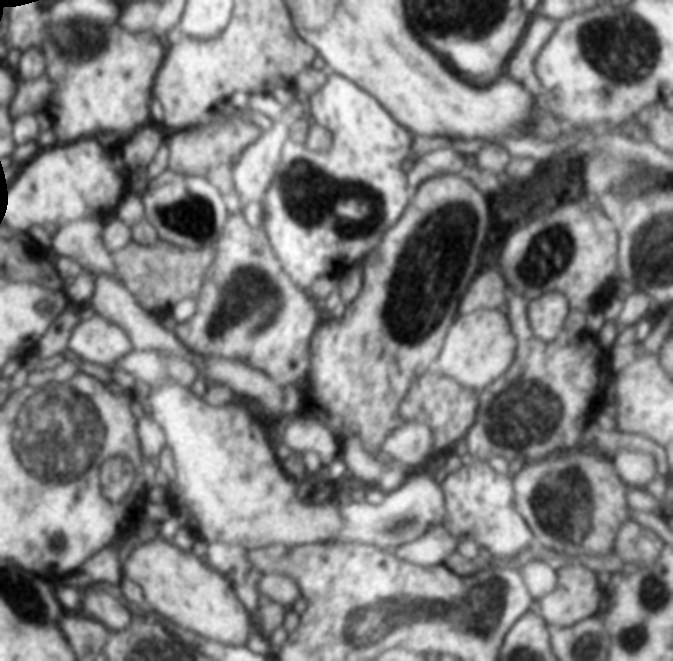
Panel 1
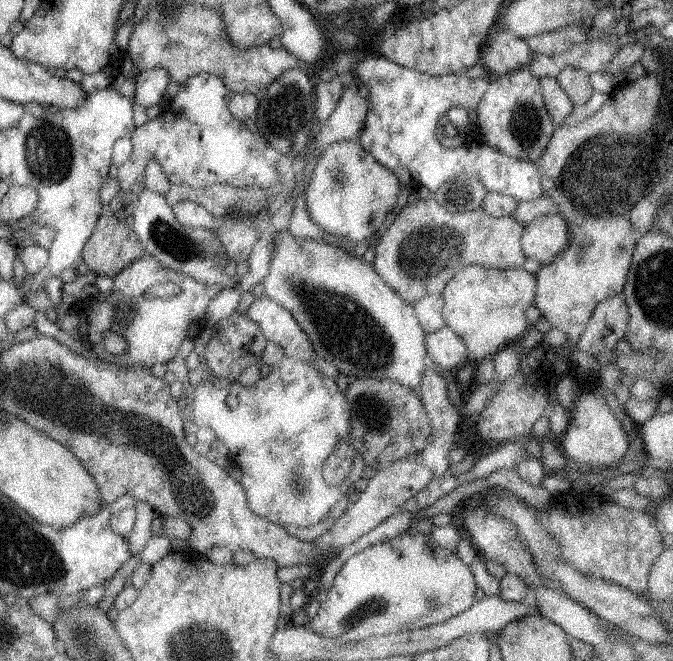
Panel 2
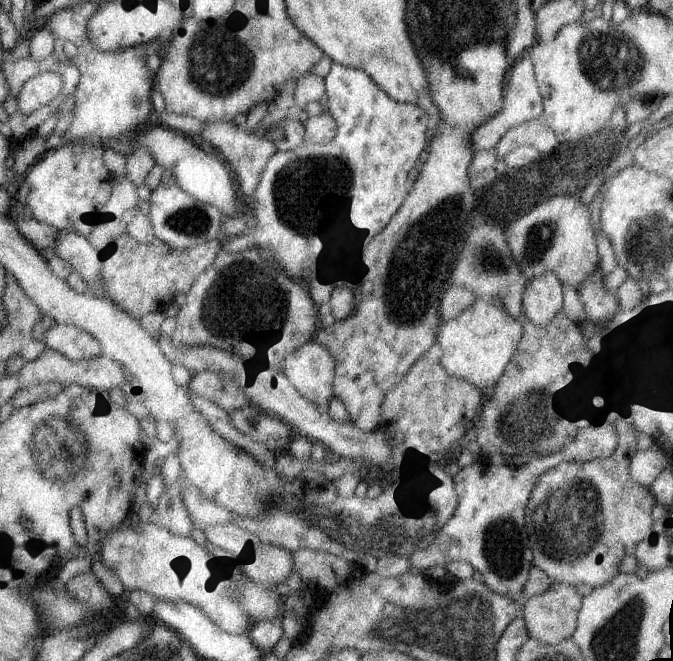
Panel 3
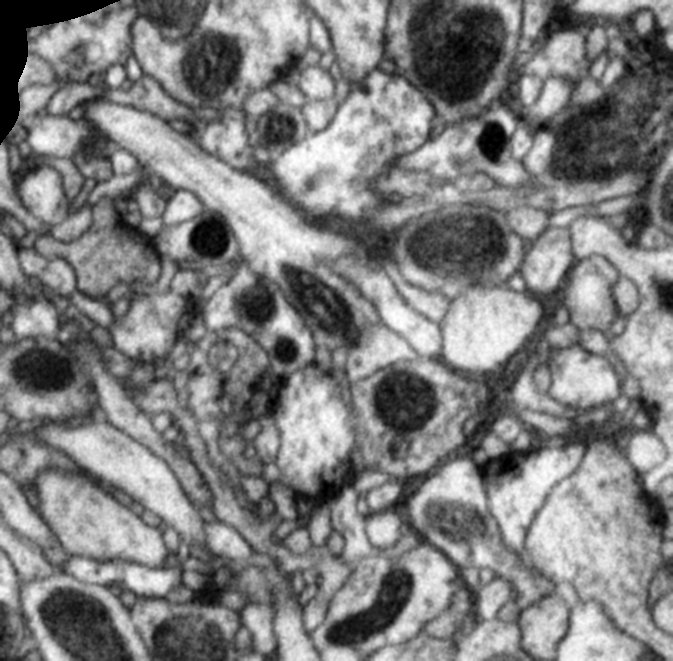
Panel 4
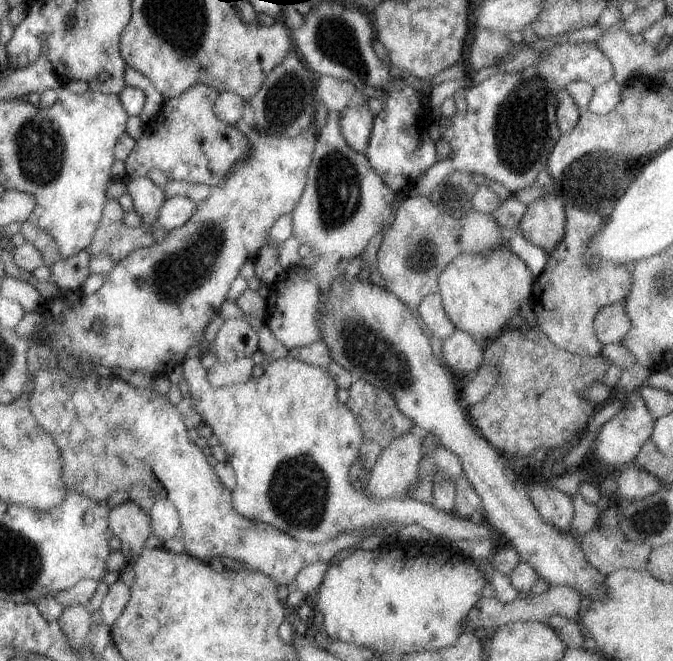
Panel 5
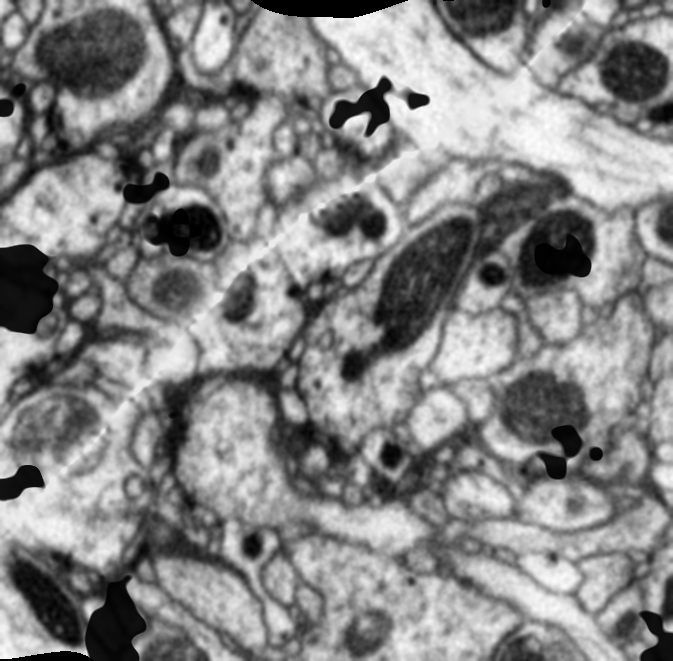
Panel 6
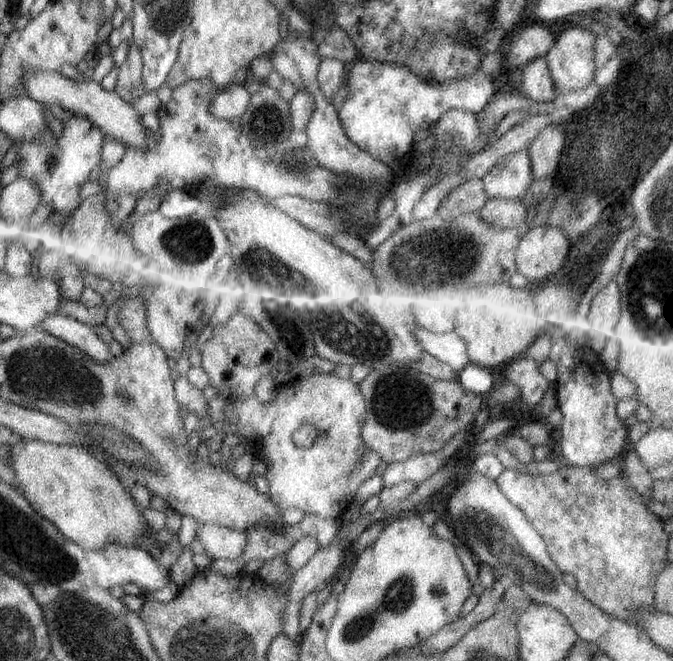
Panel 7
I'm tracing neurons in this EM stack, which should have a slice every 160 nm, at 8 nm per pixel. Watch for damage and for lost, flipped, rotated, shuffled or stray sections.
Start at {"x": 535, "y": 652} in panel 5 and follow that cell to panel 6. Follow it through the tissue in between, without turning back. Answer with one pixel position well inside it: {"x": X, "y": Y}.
{"x": 606, "y": 573}

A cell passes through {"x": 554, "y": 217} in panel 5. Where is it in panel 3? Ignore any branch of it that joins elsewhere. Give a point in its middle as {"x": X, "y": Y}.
{"x": 542, "y": 298}

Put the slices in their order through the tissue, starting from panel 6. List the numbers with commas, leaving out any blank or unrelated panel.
6, 1, 3, 4, 7, 2, 5

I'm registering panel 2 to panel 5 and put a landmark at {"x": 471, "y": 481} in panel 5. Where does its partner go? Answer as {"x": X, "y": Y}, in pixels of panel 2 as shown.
{"x": 471, "y": 481}

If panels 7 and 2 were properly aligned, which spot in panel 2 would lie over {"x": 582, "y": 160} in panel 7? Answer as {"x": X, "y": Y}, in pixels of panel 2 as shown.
{"x": 583, "y": 168}

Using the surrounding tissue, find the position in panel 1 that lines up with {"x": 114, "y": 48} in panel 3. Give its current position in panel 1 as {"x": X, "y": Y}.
{"x": 108, "y": 43}

